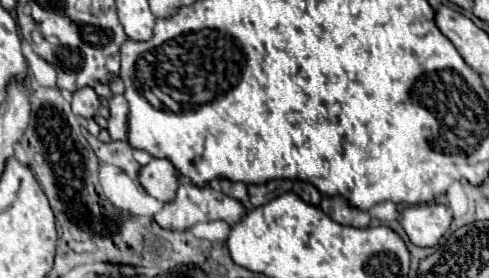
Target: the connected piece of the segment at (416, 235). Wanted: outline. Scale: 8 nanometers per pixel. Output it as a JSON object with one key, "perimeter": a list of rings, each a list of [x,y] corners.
{"perimeter":[[[439,203],[409,205],[401,211],[399,223],[413,245],[433,247],[451,225],[451,209]]]}

